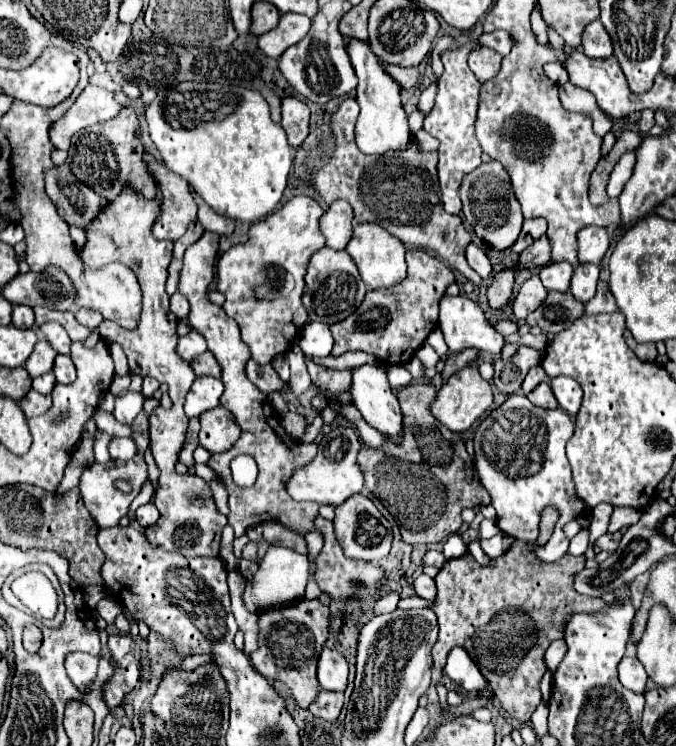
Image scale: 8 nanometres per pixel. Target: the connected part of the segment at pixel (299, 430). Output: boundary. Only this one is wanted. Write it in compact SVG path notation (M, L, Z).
M286 413L282 417L282 425L288 431L288 435L292 435L294 439L302 439L302 435L306 433L306 427L308 427L306 417L302 417L298 413Z

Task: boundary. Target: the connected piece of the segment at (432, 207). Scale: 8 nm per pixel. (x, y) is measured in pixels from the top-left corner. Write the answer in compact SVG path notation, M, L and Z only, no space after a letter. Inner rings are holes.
M346 97L338 111L330 119L330 127L336 139L332 157L310 175L310 185L330 205L336 199L344 199L354 209L358 223L376 223L398 237L404 245L426 249L446 261L452 269L460 271L466 279L478 281L478 275L470 269L464 257L464 249L470 243L470 235L458 215L450 215L440 205L440 185L436 177L436 151L422 151L418 139L412 135L408 149L388 151L380 157L364 155L354 143L352 113L358 113L358 103Z

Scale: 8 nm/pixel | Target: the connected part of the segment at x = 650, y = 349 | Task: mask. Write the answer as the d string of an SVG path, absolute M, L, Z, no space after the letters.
M628 329L624 331L624 339L626 339L628 347L636 353L636 357L638 357L640 361L654 361L654 359L656 359L656 345L654 345L654 343L646 343L646 345L636 343L634 337L632 337L632 333L628 333Z

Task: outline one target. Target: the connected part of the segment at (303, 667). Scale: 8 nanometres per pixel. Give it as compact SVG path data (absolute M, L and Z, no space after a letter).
M306 597L292 605L282 605L258 613L260 645L256 653L250 653L248 657L260 675L288 685L296 703L304 709L318 695L316 663L324 647L324 641L328 639L328 615L330 609L326 605L322 605L318 599L306 599Z

